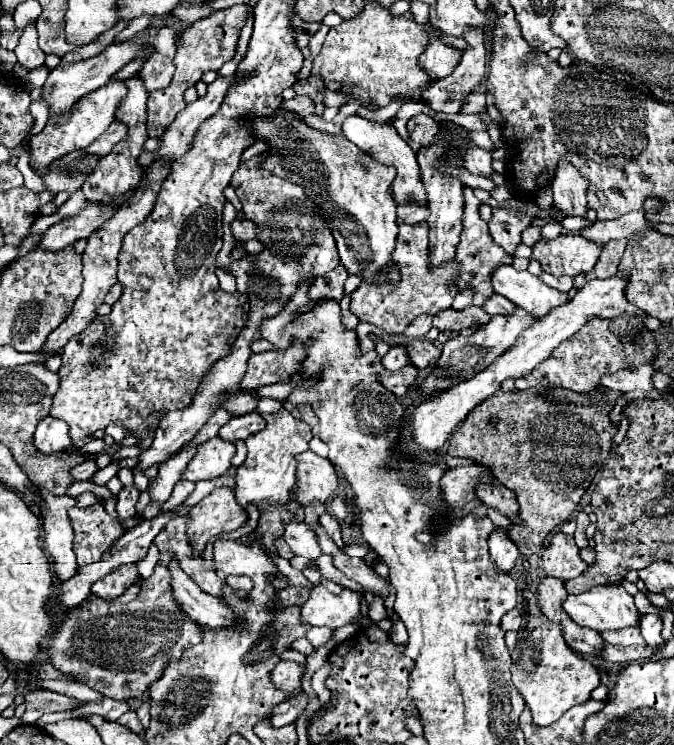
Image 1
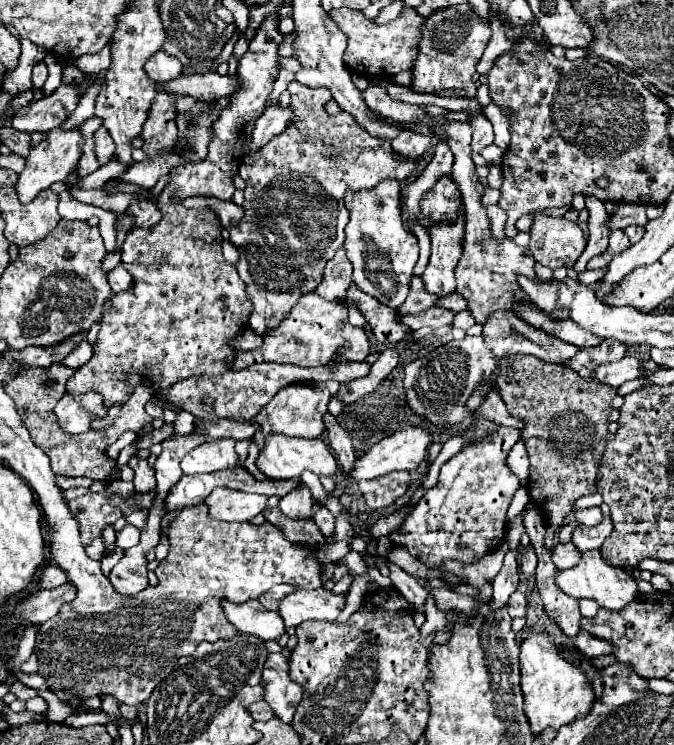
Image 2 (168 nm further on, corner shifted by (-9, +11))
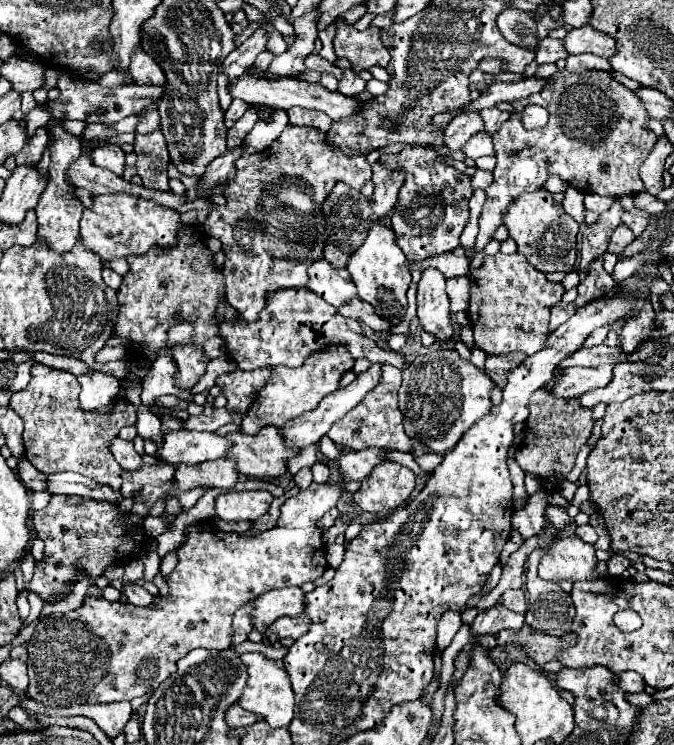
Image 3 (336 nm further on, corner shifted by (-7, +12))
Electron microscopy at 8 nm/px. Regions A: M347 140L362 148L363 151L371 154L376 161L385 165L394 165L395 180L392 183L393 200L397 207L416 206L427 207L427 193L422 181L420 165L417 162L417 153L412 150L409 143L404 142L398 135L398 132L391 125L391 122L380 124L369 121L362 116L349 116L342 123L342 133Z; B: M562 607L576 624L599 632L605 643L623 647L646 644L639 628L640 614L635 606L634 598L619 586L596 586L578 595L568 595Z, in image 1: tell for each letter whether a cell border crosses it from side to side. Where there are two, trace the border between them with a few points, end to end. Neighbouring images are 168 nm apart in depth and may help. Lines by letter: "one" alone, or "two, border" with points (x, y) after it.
A: one
B: two, border (638, 626), (628, 625), (614, 630), (605, 629), (599, 632)

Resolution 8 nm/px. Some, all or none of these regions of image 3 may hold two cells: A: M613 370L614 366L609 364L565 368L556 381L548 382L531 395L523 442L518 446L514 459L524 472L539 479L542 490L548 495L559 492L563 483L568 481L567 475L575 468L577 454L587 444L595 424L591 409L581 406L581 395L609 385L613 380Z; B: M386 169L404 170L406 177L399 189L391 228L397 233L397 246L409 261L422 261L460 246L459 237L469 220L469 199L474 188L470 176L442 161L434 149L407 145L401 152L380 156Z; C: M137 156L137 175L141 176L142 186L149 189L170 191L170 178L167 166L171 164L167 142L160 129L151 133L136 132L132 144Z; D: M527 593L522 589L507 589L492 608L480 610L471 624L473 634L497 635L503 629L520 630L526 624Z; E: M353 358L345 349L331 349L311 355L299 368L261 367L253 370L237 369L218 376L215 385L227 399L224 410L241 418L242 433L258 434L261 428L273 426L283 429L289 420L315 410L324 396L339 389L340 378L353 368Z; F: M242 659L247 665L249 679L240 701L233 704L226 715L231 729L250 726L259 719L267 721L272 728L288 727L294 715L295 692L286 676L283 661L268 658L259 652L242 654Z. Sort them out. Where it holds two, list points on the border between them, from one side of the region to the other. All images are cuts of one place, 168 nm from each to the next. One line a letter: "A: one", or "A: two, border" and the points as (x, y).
A: two, border (545, 387), (555, 394), (564, 397), (574, 395), (579, 397)
B: one
C: one
D: two, border (499, 602), (511, 609), (523, 614)
E: two, border (274, 369), (271, 380), (258, 394), (251, 409), (241, 418)
F: two, border (236, 703), (242, 708), (252, 711), (260, 718)

